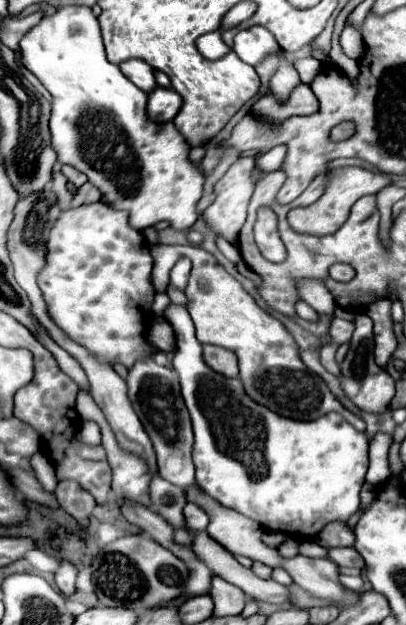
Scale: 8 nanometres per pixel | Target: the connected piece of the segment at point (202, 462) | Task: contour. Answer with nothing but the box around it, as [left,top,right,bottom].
[163,303,369,539]

